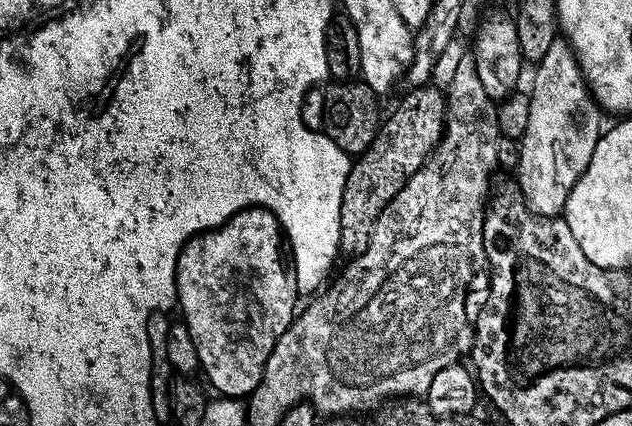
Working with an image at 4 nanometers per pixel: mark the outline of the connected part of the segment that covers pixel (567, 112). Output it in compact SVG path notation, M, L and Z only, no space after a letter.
M559 39L548 47L542 61L537 62L534 73L534 90L529 90L530 106L528 107L528 131L524 131L518 149L518 178L516 184L522 191L522 199L530 212L539 217L558 217L565 210L566 200L572 187L584 175L588 163L592 159L592 151L596 151L598 138L604 132L602 125L603 110L590 92L590 86L582 77L582 68L574 58L574 50L570 42Z

